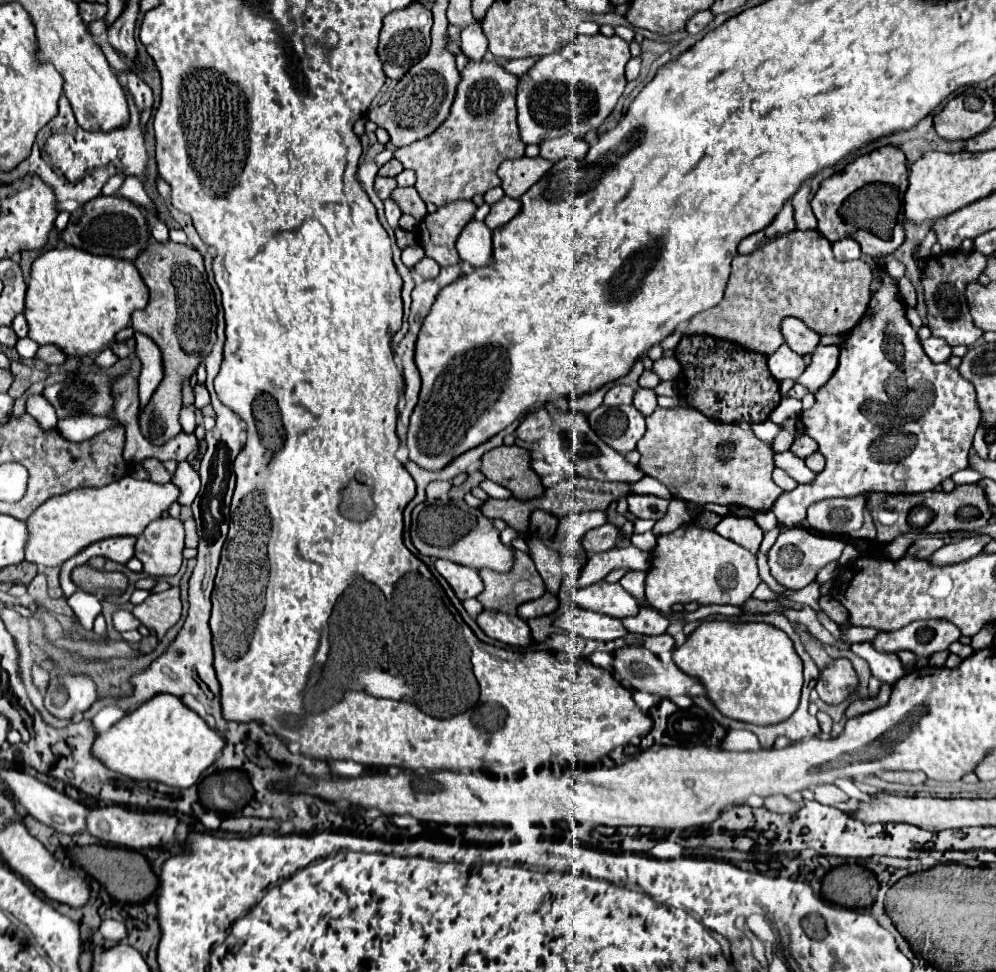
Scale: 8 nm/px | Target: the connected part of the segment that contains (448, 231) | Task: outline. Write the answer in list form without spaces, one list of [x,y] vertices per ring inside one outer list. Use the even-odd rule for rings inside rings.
[[[456,201],[440,207],[436,213],[428,213],[420,221],[420,245],[440,267],[456,265],[460,261],[454,243],[466,223],[474,219],[476,209],[478,207],[472,201]]]

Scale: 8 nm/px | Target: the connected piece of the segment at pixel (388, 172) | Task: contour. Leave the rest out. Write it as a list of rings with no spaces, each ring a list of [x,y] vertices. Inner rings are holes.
[[[390,159],[384,167],[380,167],[378,175],[384,175],[384,177],[396,177],[402,169],[404,169],[404,167],[402,167],[402,163],[400,163],[398,159]]]

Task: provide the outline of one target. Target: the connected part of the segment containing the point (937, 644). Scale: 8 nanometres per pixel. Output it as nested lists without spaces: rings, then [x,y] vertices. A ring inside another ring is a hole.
[[[946,619],[916,621],[900,631],[878,633],[872,641],[880,653],[898,653],[902,649],[914,651],[918,657],[930,657],[936,651],[946,651],[954,641],[960,639],[960,629]]]

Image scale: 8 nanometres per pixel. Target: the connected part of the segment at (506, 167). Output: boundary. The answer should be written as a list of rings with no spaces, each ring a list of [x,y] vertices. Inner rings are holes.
[[[520,157],[510,159],[498,169],[498,177],[502,179],[502,189],[508,197],[520,199],[536,181],[540,181],[548,171],[552,163],[542,157]]]

